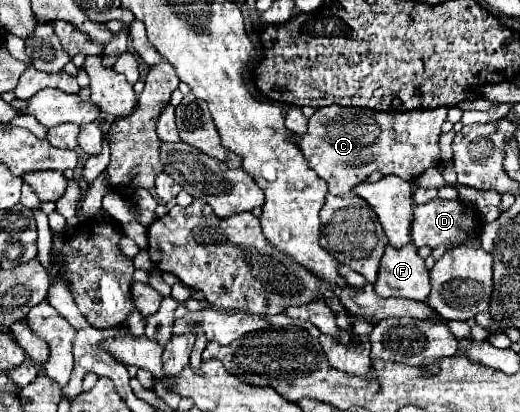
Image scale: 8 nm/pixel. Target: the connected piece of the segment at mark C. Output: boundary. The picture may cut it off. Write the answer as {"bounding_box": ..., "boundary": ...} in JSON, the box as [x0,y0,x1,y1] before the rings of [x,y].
{"bounding_box":[291,104,447,196],"boundary":[[[333,104],[315,110],[307,122],[307,132],[293,134],[291,140],[303,152],[309,168],[327,182],[327,190],[341,196],[377,170],[385,176],[395,174],[413,182],[425,170],[437,168],[441,164],[441,124],[445,122],[447,112],[447,106],[433,110],[379,112],[371,108],[343,108]]]}

